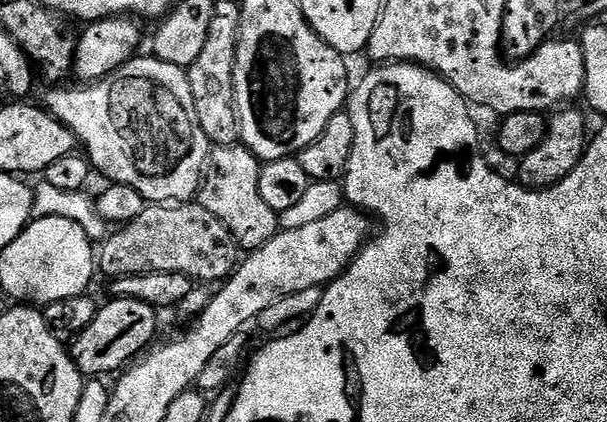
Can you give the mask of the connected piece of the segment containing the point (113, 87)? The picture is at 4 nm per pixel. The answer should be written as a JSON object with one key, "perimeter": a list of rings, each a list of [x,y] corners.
{"perimeter":[[[138,55],[125,65],[120,65],[114,73],[107,75],[101,81],[92,82],[88,87],[77,87],[81,89],[61,89],[65,87],[53,87],[53,90],[46,95],[43,105],[54,117],[60,119],[74,135],[78,142],[85,145],[84,152],[89,158],[90,166],[97,169],[106,177],[106,182],[115,185],[126,185],[131,187],[147,203],[189,203],[196,198],[197,190],[201,188],[201,178],[205,171],[205,160],[209,158],[211,143],[207,135],[203,135],[203,127],[199,127],[199,115],[195,115],[195,99],[191,95],[191,83],[185,69],[175,67],[171,63],[163,63],[158,57],[152,55]]]}

